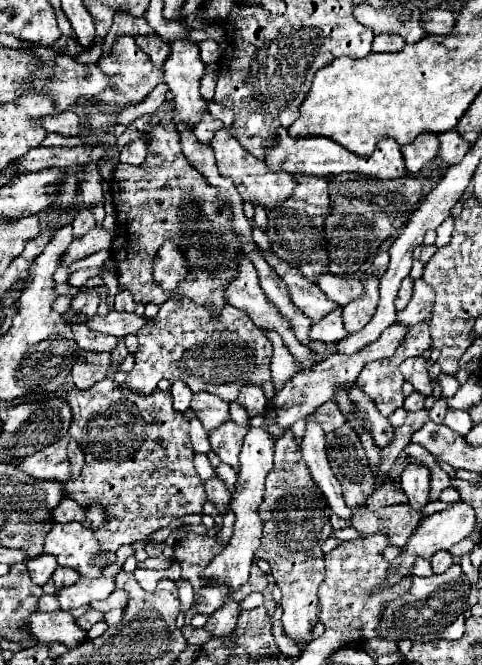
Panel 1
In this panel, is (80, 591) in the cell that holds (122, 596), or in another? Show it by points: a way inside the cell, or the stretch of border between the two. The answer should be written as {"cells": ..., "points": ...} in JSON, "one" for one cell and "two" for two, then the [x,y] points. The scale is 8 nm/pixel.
{"cells":"two","points":[[90,606],[90,603],[95,602],[95,600],[104,600],[106,599],[106,597],[109,597],[117,588]]}

